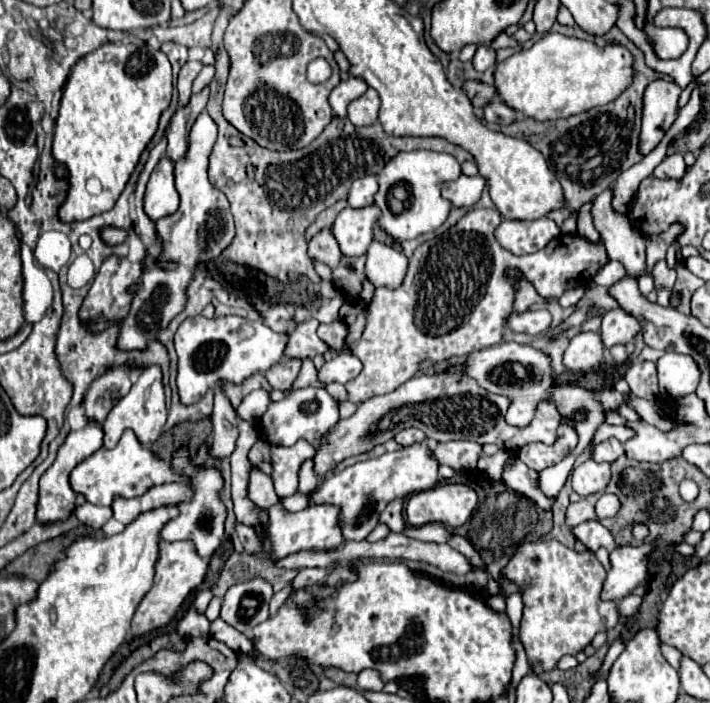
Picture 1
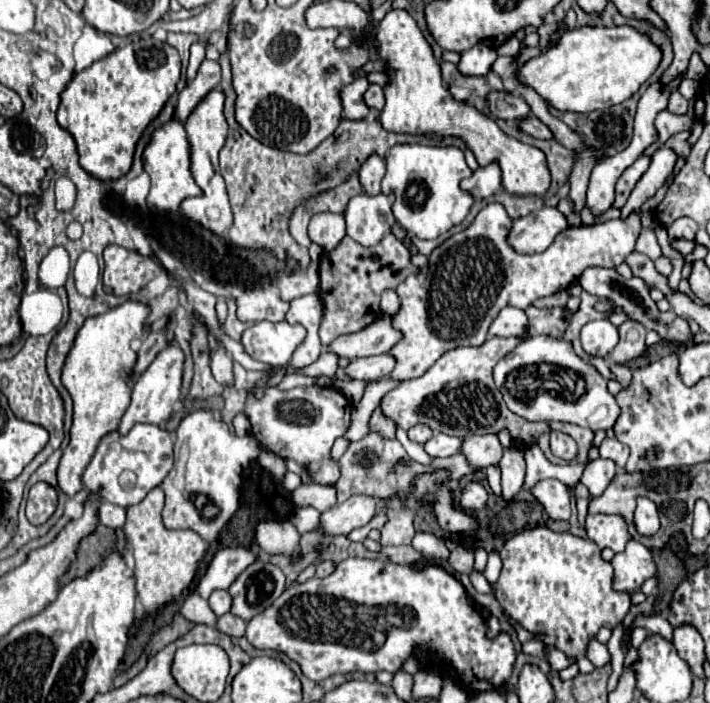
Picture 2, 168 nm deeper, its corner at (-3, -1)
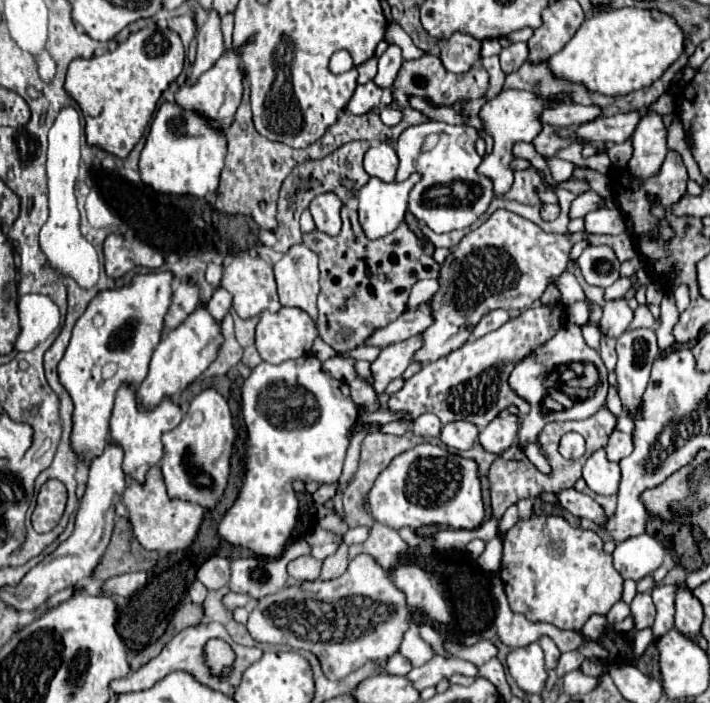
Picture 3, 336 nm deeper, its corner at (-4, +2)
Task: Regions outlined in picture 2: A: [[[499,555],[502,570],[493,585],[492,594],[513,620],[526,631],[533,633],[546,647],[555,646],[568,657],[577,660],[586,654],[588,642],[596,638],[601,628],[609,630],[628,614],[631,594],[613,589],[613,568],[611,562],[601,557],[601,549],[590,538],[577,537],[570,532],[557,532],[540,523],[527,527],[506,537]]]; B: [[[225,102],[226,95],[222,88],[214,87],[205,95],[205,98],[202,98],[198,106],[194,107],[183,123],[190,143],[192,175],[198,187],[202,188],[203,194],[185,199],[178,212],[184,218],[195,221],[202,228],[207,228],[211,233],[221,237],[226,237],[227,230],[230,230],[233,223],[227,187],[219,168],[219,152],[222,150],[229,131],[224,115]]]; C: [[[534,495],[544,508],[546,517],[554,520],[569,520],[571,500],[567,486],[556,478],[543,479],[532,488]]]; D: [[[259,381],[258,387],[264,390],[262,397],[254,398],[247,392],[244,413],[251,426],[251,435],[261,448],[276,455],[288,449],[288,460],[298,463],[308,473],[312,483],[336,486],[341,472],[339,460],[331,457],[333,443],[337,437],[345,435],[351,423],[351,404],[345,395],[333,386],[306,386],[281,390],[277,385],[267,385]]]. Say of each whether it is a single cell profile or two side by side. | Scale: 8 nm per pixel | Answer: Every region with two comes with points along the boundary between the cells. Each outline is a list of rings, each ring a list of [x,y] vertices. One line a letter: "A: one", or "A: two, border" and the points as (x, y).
A: one
B: one
C: one
D: one

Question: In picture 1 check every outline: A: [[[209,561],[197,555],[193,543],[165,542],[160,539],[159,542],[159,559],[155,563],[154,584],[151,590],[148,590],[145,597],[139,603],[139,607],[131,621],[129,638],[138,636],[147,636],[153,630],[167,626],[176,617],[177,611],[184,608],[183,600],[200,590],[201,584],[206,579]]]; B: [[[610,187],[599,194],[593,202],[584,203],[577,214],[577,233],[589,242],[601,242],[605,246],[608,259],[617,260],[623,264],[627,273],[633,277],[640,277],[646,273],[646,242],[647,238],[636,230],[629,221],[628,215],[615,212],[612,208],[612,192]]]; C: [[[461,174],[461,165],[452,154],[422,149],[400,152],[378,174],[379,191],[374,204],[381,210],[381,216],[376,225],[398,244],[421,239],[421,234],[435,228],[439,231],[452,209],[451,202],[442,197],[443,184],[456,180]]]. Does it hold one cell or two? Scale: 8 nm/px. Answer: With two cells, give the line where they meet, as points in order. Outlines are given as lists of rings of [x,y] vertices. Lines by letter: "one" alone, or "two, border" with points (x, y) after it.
A: one
B: two, border (593, 202), (589, 212), (601, 241)
C: one

